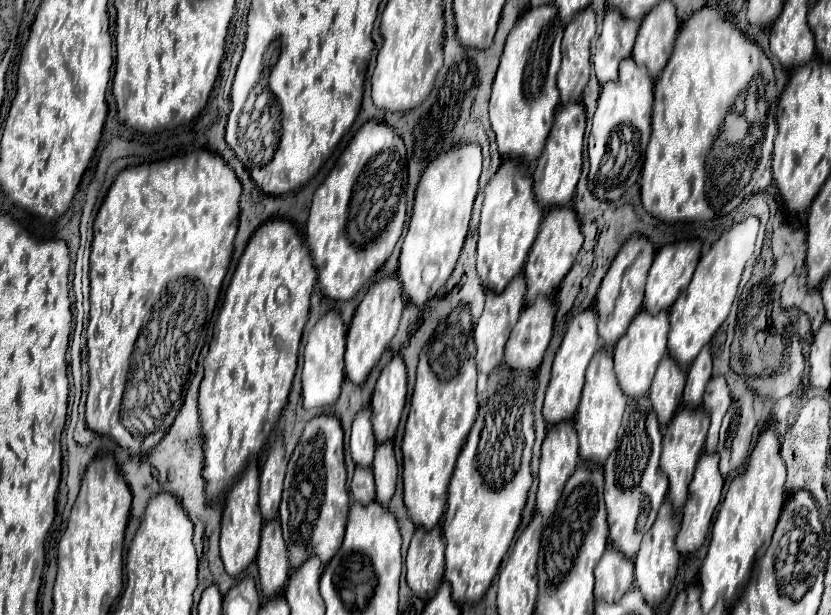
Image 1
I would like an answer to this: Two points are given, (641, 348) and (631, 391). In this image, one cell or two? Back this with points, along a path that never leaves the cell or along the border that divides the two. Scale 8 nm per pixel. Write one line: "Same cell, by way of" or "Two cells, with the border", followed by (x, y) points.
Same cell, by way of (631, 385)

